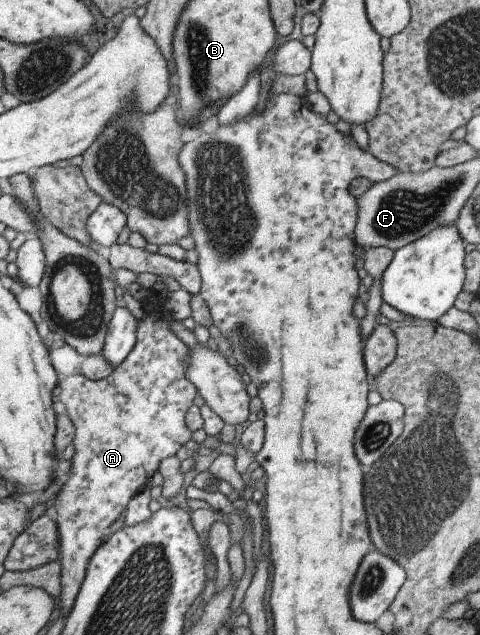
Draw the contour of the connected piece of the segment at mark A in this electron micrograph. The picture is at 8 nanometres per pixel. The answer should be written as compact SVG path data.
M138 291L139 295L137 296L139 301L143 305L145 312L145 317L143 319L137 320L137 333L135 333L135 345L129 354L111 371L111 374L108 377L103 379L91 380L83 375L69 376L66 379L63 379L59 382L59 387L61 387L61 393L59 393L59 399L63 401L66 407L66 414L73 425L73 456L69 460L70 467L67 472L67 477L65 477L65 482L62 483L57 491L53 503L51 505L51 511L55 517L55 525L57 525L57 541L59 541L59 567L61 567L61 577L59 577L59 583L61 583L61 589L59 589L59 613L60 615L68 615L69 608L72 606L75 595L83 583L85 577L85 571L87 571L87 563L91 559L91 555L95 553L95 549L109 537L109 526L119 517L121 511L125 510L127 503L148 483L148 480L152 474L157 470L159 463L162 459L166 459L172 456L175 456L177 451L182 445L187 443L191 439L191 431L187 429L185 425L185 415L187 409L191 407L197 391L195 387L185 379L185 369L187 369L187 348L186 346L173 334L173 331L169 329L169 323L171 323L171 316L168 316L164 311L163 295L153 294L152 291Z

